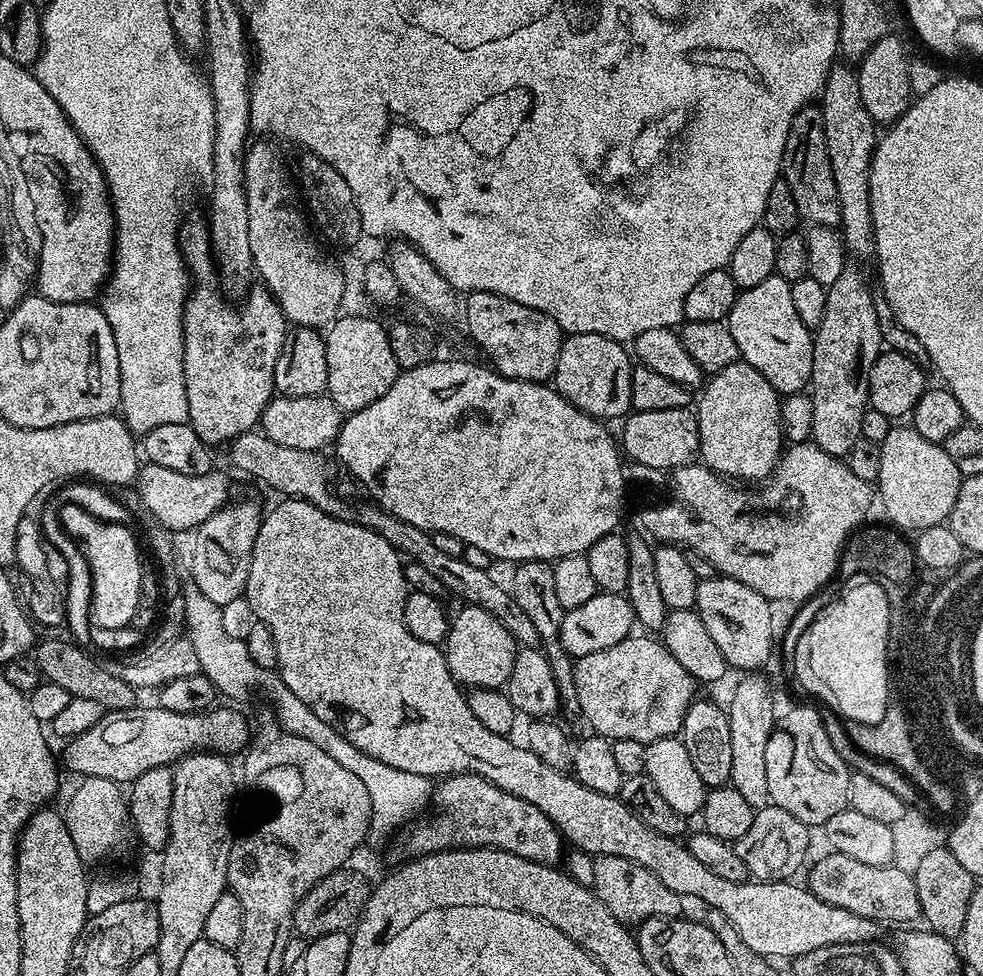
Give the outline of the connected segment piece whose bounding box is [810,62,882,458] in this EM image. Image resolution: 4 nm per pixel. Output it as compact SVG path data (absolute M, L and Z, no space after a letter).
M844 62L833 64L828 71L824 83L824 90L818 100L818 107L822 114L822 122L826 130L826 146L830 154L830 166L834 170L834 186L838 186L838 202L842 210L841 225L838 229L844 237L845 253L851 258L845 259L842 274L834 283L827 285L826 314L822 322L814 329L812 349L814 350L814 366L812 367L812 382L810 395L814 402L814 426L812 427L812 440L826 454L831 456L847 457L848 452L862 437L862 414L869 407L868 402L868 371L880 356L882 345L880 331L878 330L878 314L876 313L877 297L872 296L868 289L868 280L864 277L864 268L856 260L864 260L873 255L876 243L874 242L874 222L870 214L870 166L872 155L876 149L878 139L878 125L875 120L866 114L866 106L862 106L862 90L858 90L857 69Z

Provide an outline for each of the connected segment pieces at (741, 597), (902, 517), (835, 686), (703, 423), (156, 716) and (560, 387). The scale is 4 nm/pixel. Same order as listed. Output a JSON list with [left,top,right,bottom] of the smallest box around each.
[[695,575,774,674],[878,426,962,534],[790,594,890,722],[694,362,786,482],[62,706,250,786],[554,332,633,422]]

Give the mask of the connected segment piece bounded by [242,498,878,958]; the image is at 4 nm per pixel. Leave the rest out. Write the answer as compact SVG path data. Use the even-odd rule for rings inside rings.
M284 498L279 502L281 504L277 508L272 508L269 512L267 509L266 515L261 519L260 529L257 537L254 538L249 578L242 596L244 600L248 599L248 608L256 615L253 617L259 623L270 626L270 634L274 634L274 643L278 646L276 668L282 682L286 682L286 686L290 686L290 690L294 690L294 695L302 698L302 702L306 702L306 706L310 706L310 710L314 710L314 714L318 714L318 718L322 718L322 722L334 726L347 740L354 742L354 746L358 746L358 750L370 754L370 758L378 758L382 762L386 762L386 766L394 766L394 770L406 770L410 774L418 774L419 776L443 778L461 772L471 772L486 778L502 791L522 797L526 802L530 802L530 806L538 806L538 810L542 810L542 814L546 814L546 818L550 818L550 822L554 822L560 835L573 849L586 852L593 858L598 856L630 858L630 862L638 862L638 866L646 866L646 870L650 870L650 874L654 874L654 878L658 878L658 882L662 882L669 890L674 890L674 894L685 898L693 896L700 900L701 905L714 910L722 910L722 914L726 914L726 918L730 918L730 922L734 922L734 930L738 930L738 934L742 934L742 942L746 942L746 946L750 946L750 950L763 956L795 958L831 944L868 944L877 939L877 921L862 918L858 914L850 914L850 910L842 910L838 906L822 902L815 894L808 891L807 887L800 885L799 888L796 882L745 882L739 884L738 882L726 882L726 878L718 878L718 874L706 870L706 866L702 866L702 862L698 862L698 858L694 858L694 854L690 854L688 847L681 843L677 837L658 834L658 830L650 830L650 826L646 826L646 822L642 822L642 818L638 818L638 814L631 812L619 796L598 794L598 790L590 790L590 786L582 786L582 782L578 782L575 775L559 772L548 766L523 743L511 744L513 741L509 737L499 736L486 730L486 726L482 726L482 722L478 722L478 718L474 718L474 714L470 714L468 697L462 691L461 685L457 684L456 679L450 674L443 651L437 645L418 642L418 638L414 638L414 634L410 634L410 630L406 630L404 600L409 594L410 587L404 580L405 565L402 563L401 553L396 552L394 546L390 546L390 542L386 542L386 538L382 538L374 530L361 524L354 524L351 520L339 520L338 517L326 514L310 502L291 498Z

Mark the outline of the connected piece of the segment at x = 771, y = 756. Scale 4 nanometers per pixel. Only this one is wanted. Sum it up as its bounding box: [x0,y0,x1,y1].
[766,708,852,826]

